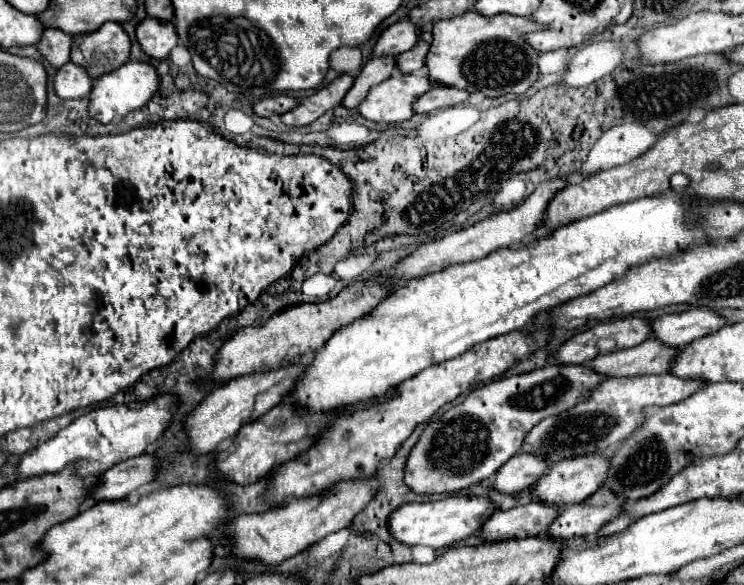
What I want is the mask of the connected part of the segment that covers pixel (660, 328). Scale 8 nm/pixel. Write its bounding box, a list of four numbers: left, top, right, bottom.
[652,309,726,347]

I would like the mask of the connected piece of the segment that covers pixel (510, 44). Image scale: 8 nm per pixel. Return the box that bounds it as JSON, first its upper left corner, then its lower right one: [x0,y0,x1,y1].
[424,11,540,93]

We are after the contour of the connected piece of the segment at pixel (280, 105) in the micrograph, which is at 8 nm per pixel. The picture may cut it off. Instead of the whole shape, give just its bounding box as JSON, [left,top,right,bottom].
[252,95,296,117]

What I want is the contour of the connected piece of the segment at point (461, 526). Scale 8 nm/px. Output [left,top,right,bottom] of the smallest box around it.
[390,495,496,549]

